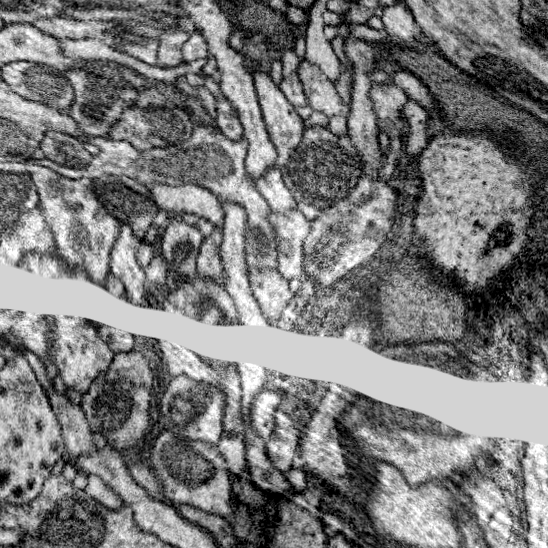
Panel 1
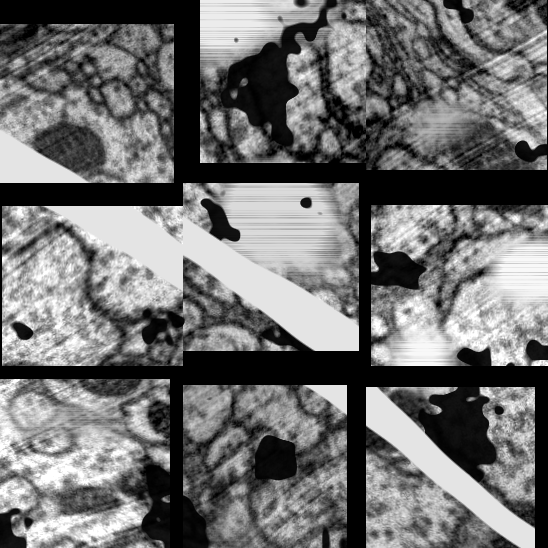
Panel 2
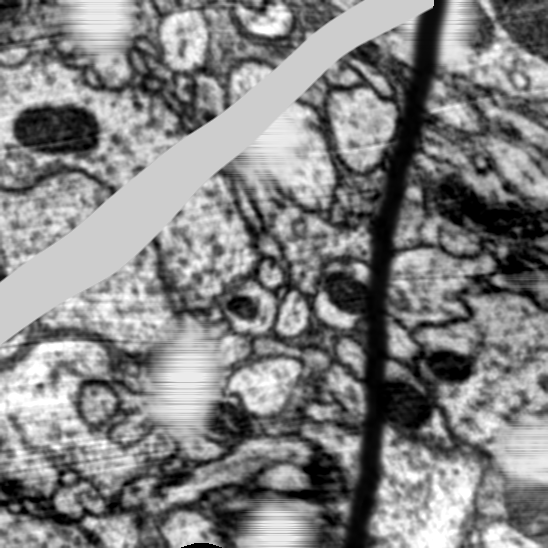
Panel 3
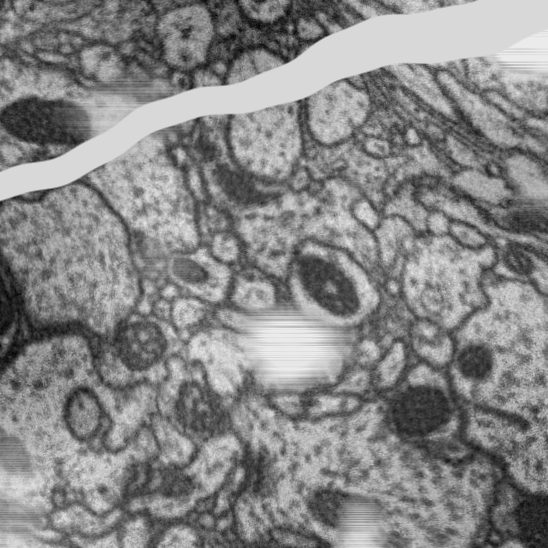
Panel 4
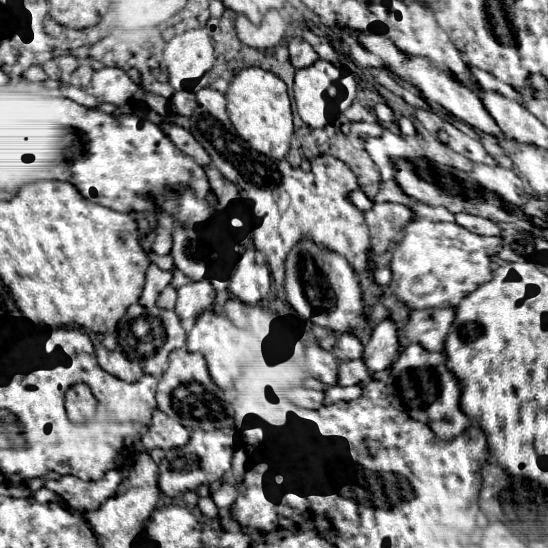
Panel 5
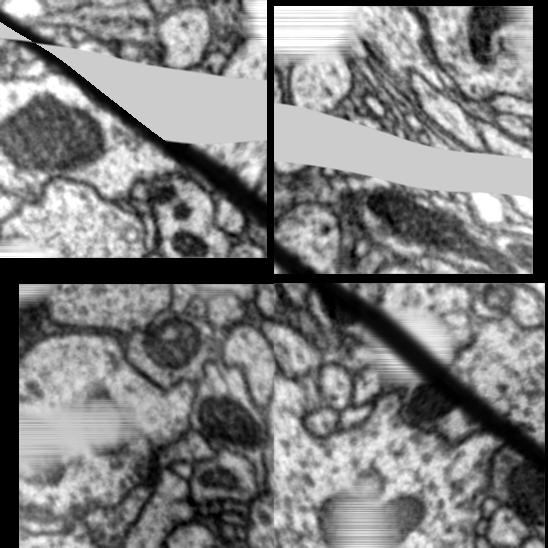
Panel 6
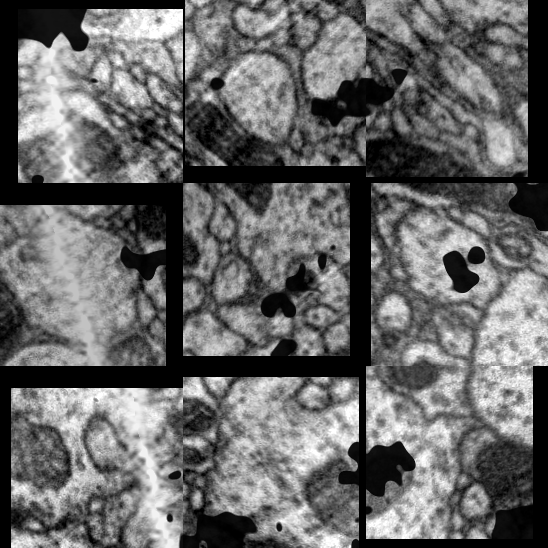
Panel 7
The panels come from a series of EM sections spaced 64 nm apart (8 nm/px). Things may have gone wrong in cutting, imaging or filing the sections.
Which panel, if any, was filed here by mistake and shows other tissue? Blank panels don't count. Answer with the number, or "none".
1

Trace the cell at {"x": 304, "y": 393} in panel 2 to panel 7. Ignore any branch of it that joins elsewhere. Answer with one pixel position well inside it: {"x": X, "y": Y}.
{"x": 337, "y": 336}

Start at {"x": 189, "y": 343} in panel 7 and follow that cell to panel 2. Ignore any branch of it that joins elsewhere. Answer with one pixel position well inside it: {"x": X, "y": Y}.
{"x": 209, "y": 390}

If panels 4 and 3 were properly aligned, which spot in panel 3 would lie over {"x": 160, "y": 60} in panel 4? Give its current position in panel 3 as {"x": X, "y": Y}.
{"x": 164, "y": 63}

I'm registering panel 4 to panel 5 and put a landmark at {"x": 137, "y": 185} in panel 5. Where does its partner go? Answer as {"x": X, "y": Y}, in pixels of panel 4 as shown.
{"x": 137, "y": 198}

